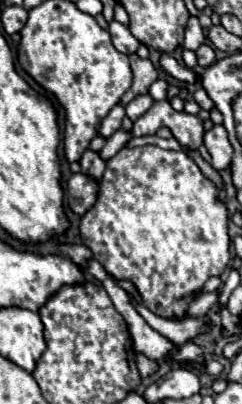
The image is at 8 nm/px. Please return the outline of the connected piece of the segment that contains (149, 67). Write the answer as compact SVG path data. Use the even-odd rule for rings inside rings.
M136 53L130 55L130 67L134 73L134 81L132 87L122 95L120 105L128 105L136 95L146 93L148 87L158 79L158 71L154 69L154 65L148 59L140 59Z

